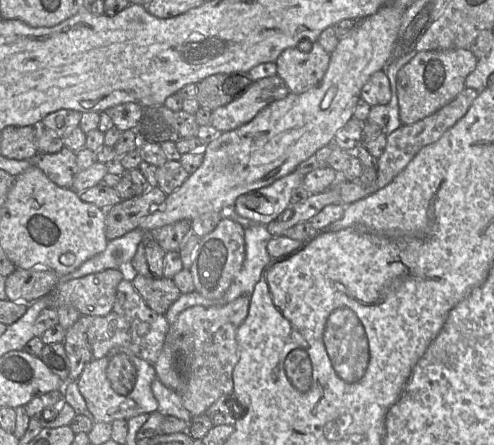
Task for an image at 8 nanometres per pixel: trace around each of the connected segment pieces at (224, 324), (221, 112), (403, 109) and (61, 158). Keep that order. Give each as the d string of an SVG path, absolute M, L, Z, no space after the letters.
M242 295L235 300L221 306L193 306L182 311L178 317L175 319L173 323L169 325L169 330L166 335L166 342L170 346L170 349L176 354L176 363L178 363L179 359L179 373L184 377L184 388L180 393L183 406L190 412L190 414L194 416L198 416L201 414L206 414L207 409L217 401L221 396L231 396L233 391L233 379L232 372L235 365L238 362L238 345L236 341L236 332L239 326L244 322L248 315L250 304L250 296Z
M278 75L253 81L238 99L211 111L211 126L221 132L234 130L250 122L270 103L285 98L289 89Z
M467 48L416 53L396 76L401 124L413 124L451 102L465 88L465 79L475 69L477 62L476 56Z
M65 147L57 153L37 153L32 164L41 169L56 185L68 189L72 189L74 178L80 171L76 154Z

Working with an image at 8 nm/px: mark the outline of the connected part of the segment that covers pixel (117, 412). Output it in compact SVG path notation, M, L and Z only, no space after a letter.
M116 347L104 357L92 359L86 364L77 379L77 385L93 415L93 421L112 423L120 419L128 421L137 415L157 411L158 403L151 389L156 378L154 365L124 347Z

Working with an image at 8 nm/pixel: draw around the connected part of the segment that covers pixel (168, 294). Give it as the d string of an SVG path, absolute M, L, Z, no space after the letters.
M131 274L131 281L147 306L158 314L165 315L168 308L181 295L173 279L170 278L154 279L141 274Z

